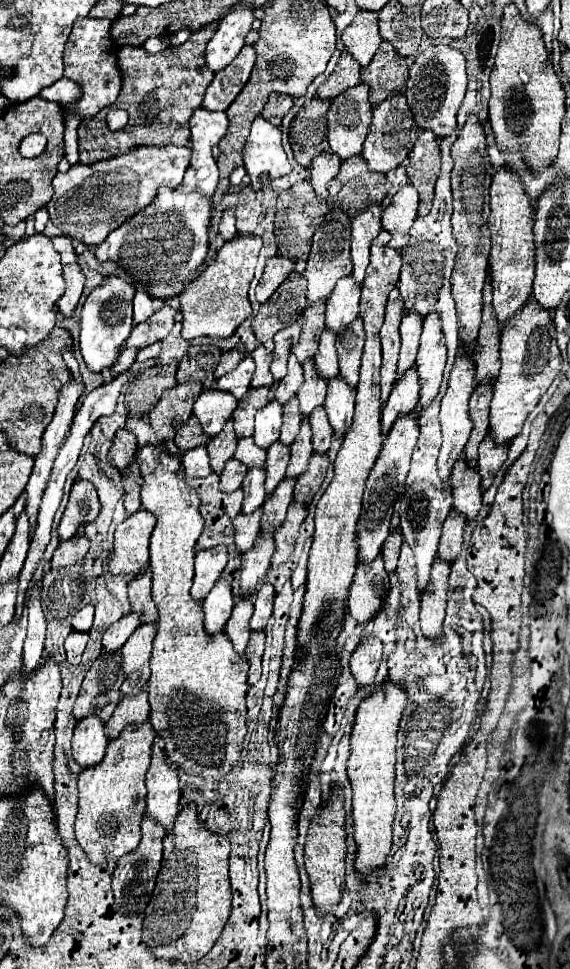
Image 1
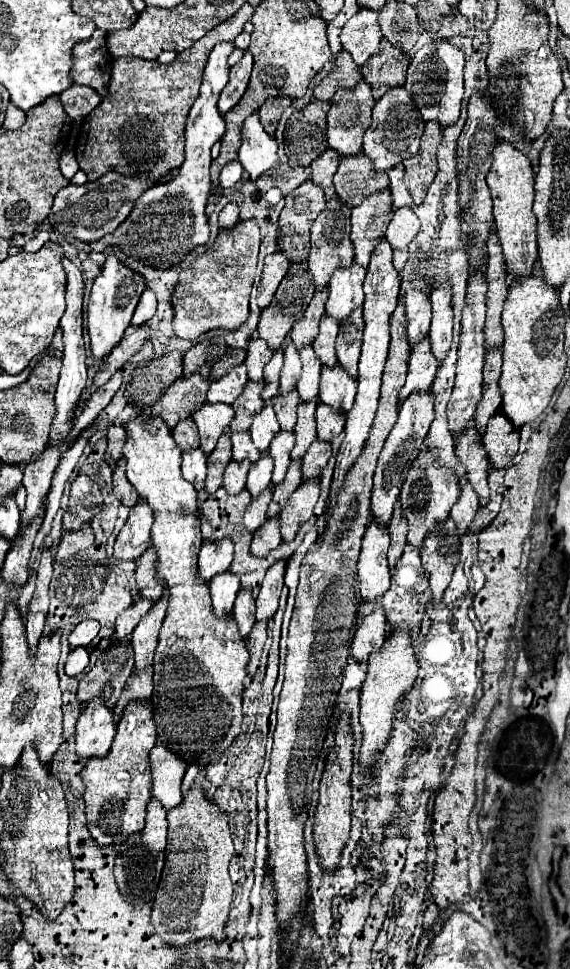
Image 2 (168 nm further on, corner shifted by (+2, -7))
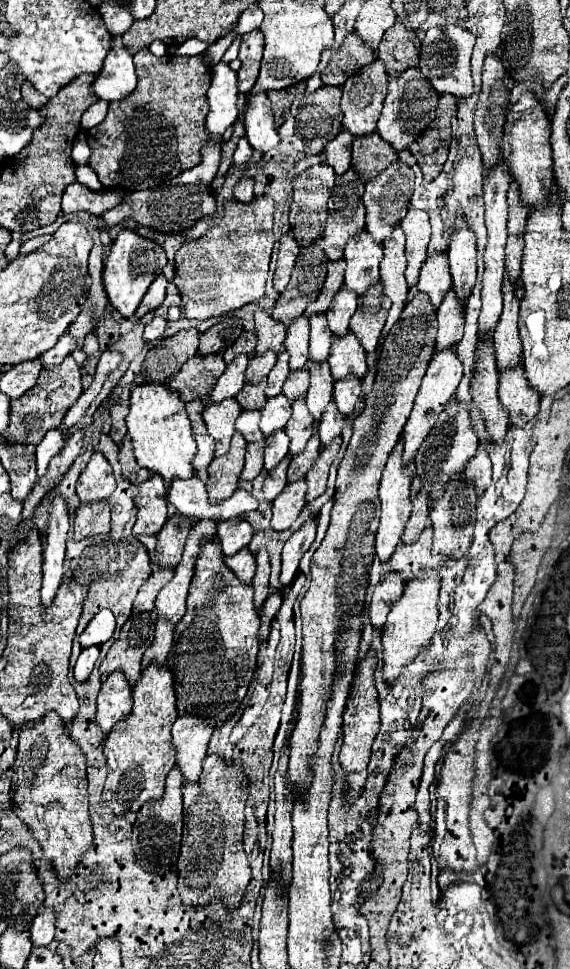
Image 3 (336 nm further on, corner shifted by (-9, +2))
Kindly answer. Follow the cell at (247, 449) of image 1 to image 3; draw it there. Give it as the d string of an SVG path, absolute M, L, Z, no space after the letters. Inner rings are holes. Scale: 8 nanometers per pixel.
M244 410L236 420L236 430L246 438L246 442L264 440L264 434L258 428L260 412L258 410Z

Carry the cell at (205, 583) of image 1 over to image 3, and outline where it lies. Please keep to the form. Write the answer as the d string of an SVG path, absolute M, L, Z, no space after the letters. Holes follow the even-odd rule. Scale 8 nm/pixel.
M244 518L222 520L218 524L218 540L226 556L232 556L236 554L236 550L248 546L252 540L252 534L254 534L252 526Z

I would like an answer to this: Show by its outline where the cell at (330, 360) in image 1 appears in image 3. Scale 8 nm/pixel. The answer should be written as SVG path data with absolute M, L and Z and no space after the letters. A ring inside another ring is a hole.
M342 286L340 292L332 298L332 304L328 308L326 318L328 318L328 326L332 328L332 332L336 336L344 336L348 332L350 318L356 310L356 300L358 300L358 294L354 294L346 286Z

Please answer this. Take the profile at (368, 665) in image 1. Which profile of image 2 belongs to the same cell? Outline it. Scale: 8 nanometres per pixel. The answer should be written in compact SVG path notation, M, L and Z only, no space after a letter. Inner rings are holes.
M377 607L371 615L367 615L361 621L351 643L351 657L359 665L367 665L369 655L375 649L381 649L381 645L385 643L385 627L387 627L387 621L381 607Z

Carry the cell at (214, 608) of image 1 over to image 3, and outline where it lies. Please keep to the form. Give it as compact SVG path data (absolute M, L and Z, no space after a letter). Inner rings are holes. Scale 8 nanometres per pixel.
M248 548L238 550L234 556L224 556L224 562L230 570L234 570L234 574L242 582L248 582L248 584L252 582L254 572L256 572L256 556Z

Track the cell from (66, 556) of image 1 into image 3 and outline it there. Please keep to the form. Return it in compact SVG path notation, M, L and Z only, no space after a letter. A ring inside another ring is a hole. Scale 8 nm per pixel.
M106 500L80 504L74 514L74 540L110 530L110 506Z

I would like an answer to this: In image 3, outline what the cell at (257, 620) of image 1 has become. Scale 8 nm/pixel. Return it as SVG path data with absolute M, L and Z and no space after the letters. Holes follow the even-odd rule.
M310 516L310 518L302 524L302 528L296 530L296 532L288 538L288 542L286 542L286 546L284 546L284 552L282 552L282 584L284 584L284 586L288 586L288 584L294 580L294 576L296 576L296 572L298 572L298 562L300 562L300 558L304 556L304 552L306 552L306 550L310 548L310 544L314 542L316 524L318 524L316 516Z

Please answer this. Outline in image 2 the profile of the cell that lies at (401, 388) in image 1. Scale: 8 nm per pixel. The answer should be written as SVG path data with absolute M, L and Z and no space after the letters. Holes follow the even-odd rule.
M423 339L417 349L411 351L407 365L407 381L399 391L399 403L403 403L411 393L429 391L437 373L437 361L429 355L429 339Z

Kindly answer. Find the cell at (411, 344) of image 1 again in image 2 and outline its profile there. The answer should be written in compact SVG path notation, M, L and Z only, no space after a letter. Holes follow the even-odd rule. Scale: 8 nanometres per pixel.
M409 289L403 295L405 315L407 315L407 339L409 345L415 347L427 337L429 331L429 297L421 291Z

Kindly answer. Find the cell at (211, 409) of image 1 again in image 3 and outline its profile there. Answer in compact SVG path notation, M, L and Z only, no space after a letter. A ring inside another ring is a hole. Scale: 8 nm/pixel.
M224 400L220 404L208 404L204 408L204 424L208 434L216 440L216 456L224 456L230 450L230 438L234 434L234 422L240 416L240 404L232 400Z

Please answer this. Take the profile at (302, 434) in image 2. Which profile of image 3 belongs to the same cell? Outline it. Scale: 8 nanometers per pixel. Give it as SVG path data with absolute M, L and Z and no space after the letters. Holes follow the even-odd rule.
M308 360L306 370L310 372L310 388L308 388L308 394L306 394L306 402L308 402L310 414L318 422L320 414L324 412L324 406L328 406L328 402L332 400L334 378L330 374L328 362L310 362Z

